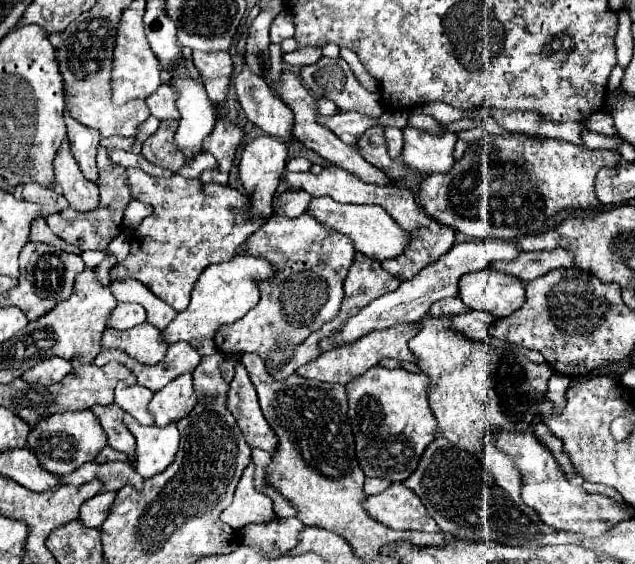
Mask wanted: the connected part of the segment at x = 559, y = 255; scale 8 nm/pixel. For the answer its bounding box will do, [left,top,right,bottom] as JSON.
[491,248,581,282]

